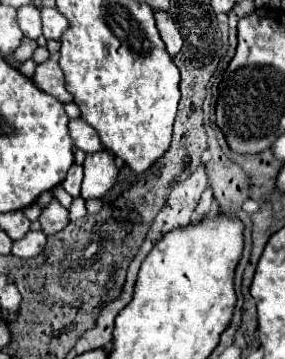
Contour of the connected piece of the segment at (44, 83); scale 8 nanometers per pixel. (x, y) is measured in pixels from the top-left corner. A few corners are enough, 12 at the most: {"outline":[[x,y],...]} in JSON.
{"outline":[[54,57],[40,63],[34,83],[60,103],[72,103]]}

